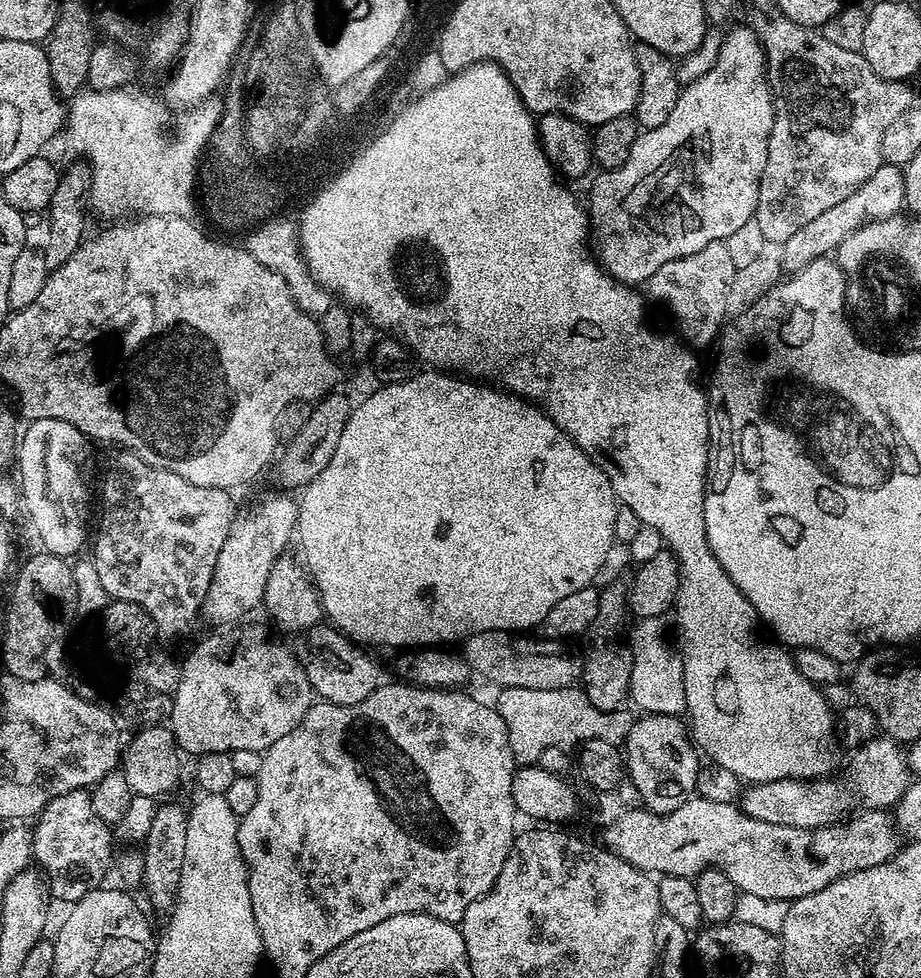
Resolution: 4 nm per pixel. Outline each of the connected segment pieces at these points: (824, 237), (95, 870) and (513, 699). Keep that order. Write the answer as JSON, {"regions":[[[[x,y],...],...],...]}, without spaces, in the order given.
{"regions":[[[[881,164],[858,190],[851,192],[838,206],[830,206],[830,210],[818,214],[814,222],[806,222],[802,230],[797,230],[790,234],[779,245],[780,253],[776,256],[776,264],[784,271],[784,274],[791,274],[802,270],[811,260],[818,260],[827,257],[835,249],[836,245],[841,244],[855,229],[870,220],[884,220],[887,216],[897,215],[901,211],[904,203],[904,173],[895,164]]],[[[85,789],[70,790],[49,801],[35,821],[37,824],[32,832],[32,854],[55,899],[56,896],[60,900],[68,900],[67,902],[82,899],[90,889],[103,881],[100,879],[108,872],[108,863],[112,860],[113,829],[96,816],[91,800],[91,795]]],[[[576,686],[554,690],[510,687],[501,689],[498,694],[494,707],[506,724],[507,744],[510,746],[512,757],[522,766],[537,763],[547,748],[576,748],[595,738],[604,738],[617,746],[623,745],[628,730],[632,728],[631,717],[625,719],[623,711],[620,710],[612,713],[598,710],[583,689]]]]}

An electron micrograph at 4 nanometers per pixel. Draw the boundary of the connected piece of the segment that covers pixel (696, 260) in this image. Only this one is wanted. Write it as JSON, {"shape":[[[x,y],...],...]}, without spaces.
{"shape":[[[715,240],[710,242],[710,246],[702,246],[702,250],[694,250],[694,254],[674,258],[674,262],[666,262],[666,266],[658,266],[656,273],[646,281],[646,288],[652,291],[654,299],[668,304],[669,310],[680,319],[679,335],[693,349],[701,350],[716,335],[719,337],[725,327],[724,319],[728,316],[728,303],[732,300],[736,277],[738,271],[725,241]]]}

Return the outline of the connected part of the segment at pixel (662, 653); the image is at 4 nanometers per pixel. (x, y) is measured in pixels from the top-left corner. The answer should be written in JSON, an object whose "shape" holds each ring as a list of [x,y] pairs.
{"shape":[[[646,616],[639,621],[640,624],[632,632],[632,648],[630,644],[630,655],[632,658],[632,680],[628,684],[631,703],[636,703],[641,713],[644,714],[666,714],[667,716],[677,716],[687,709],[686,702],[686,678],[684,677],[684,663],[679,651],[668,645],[668,640],[664,637],[663,619]]]}

